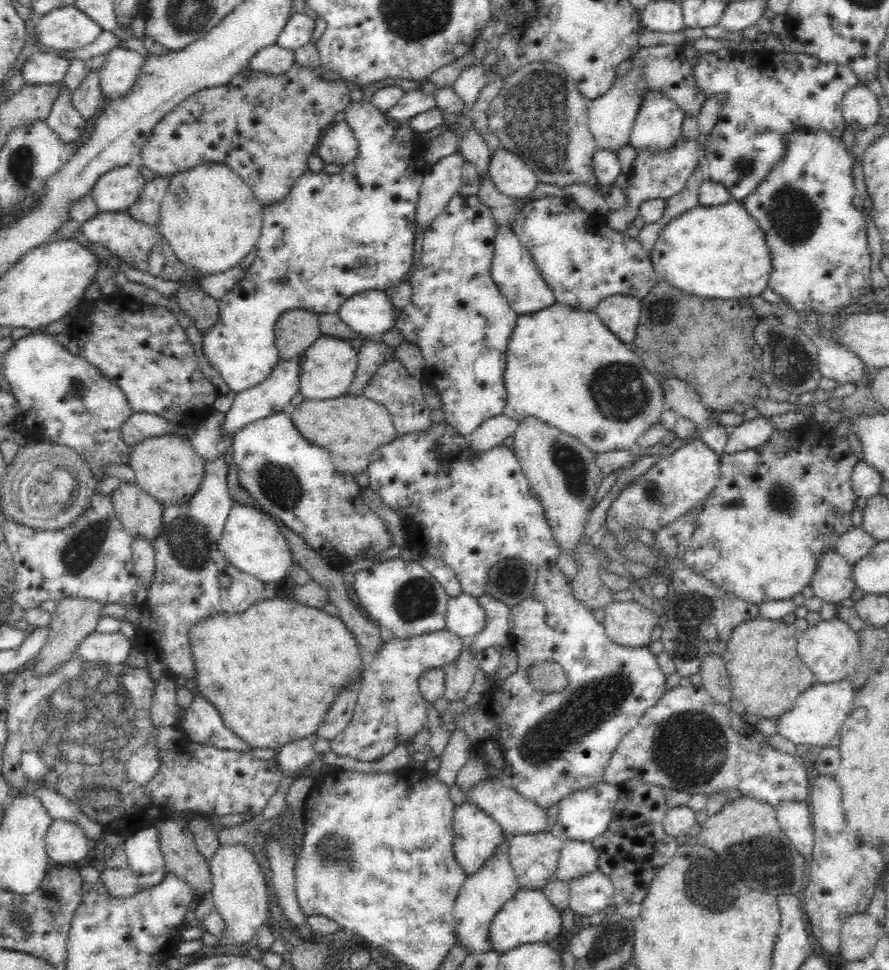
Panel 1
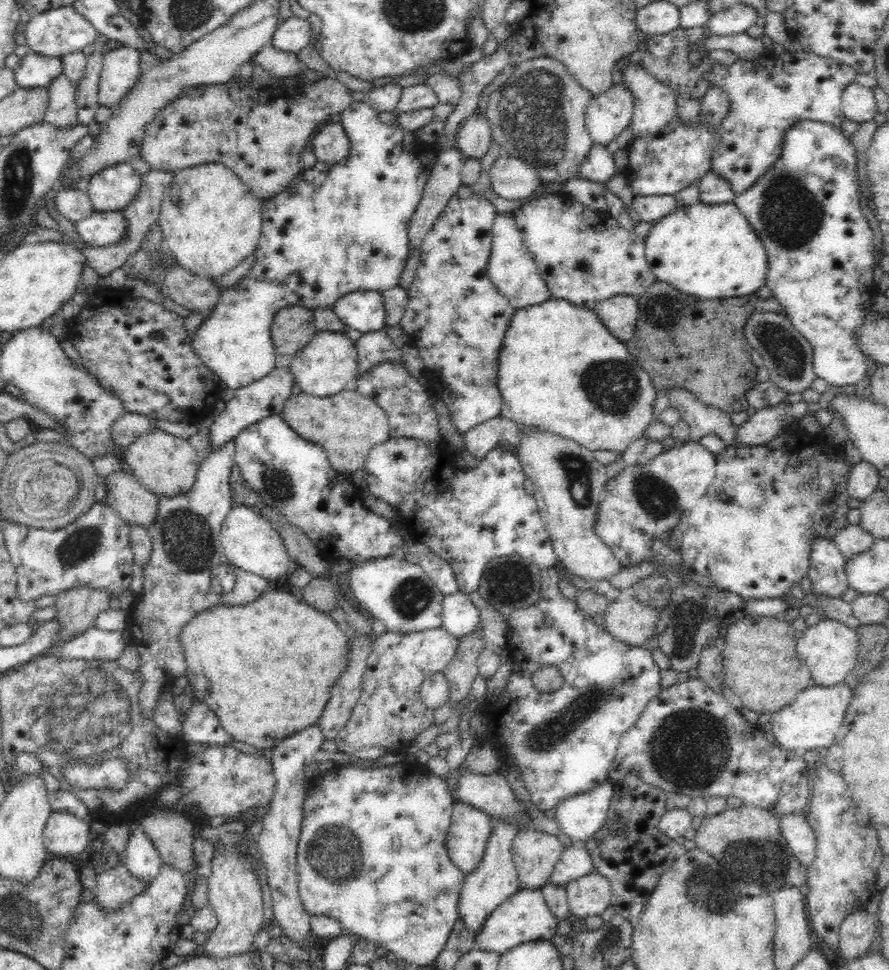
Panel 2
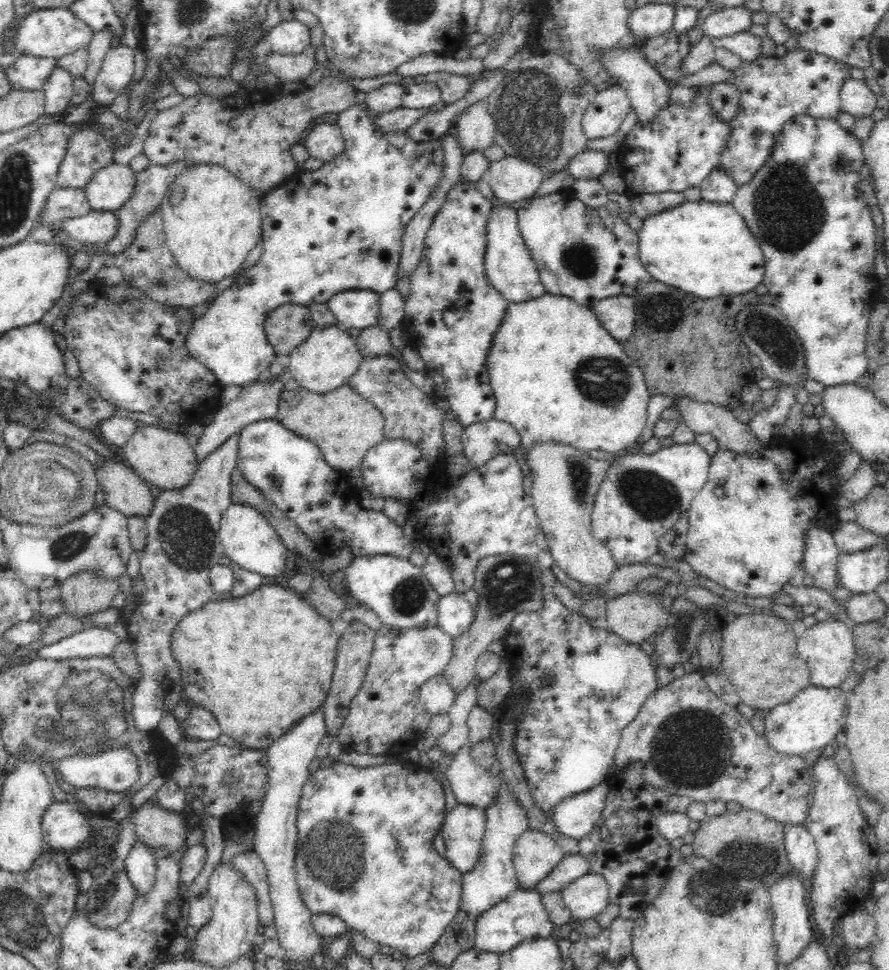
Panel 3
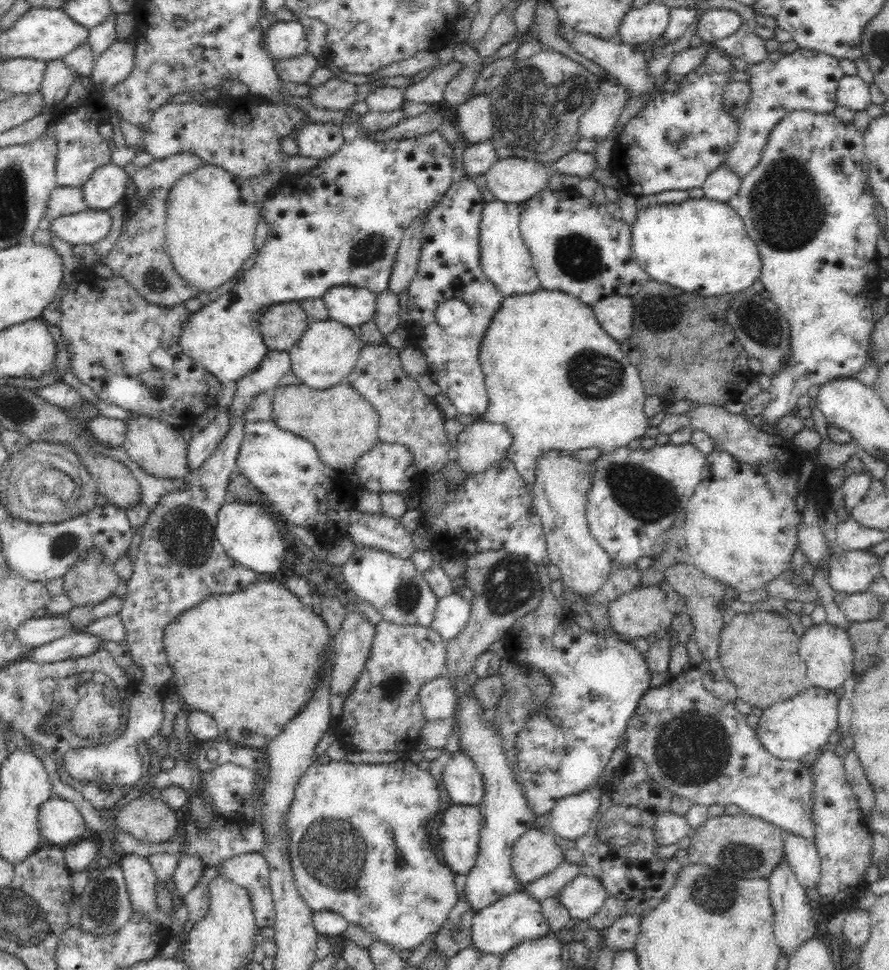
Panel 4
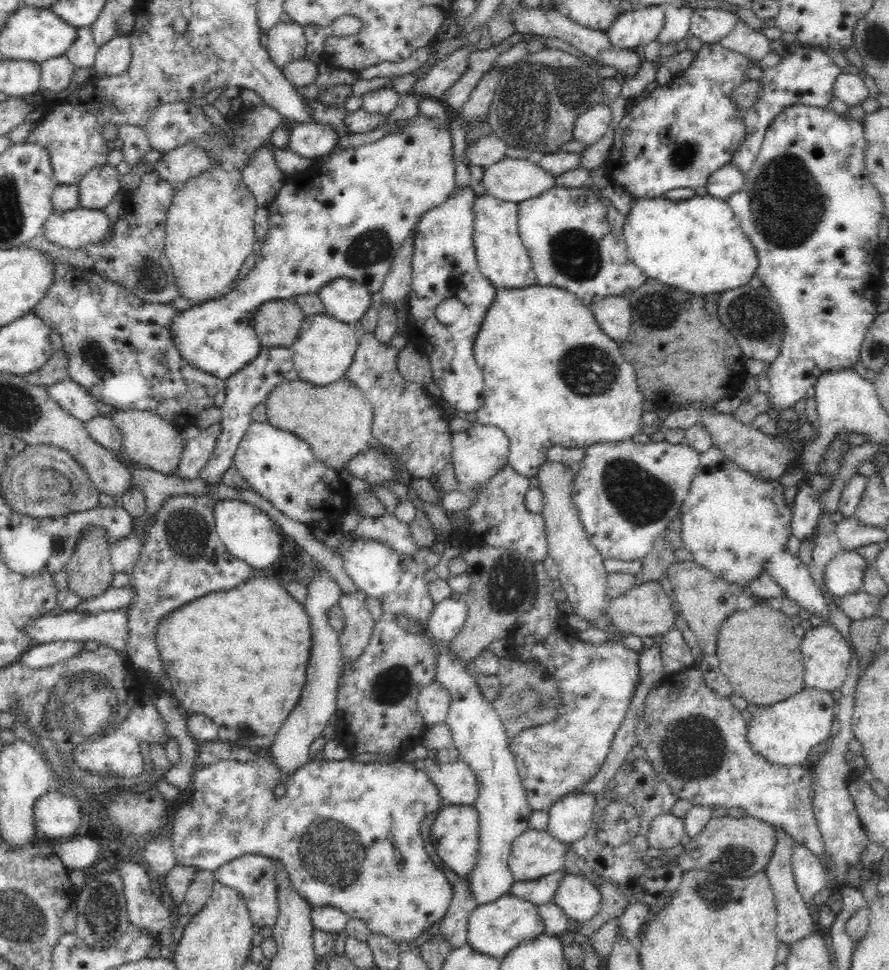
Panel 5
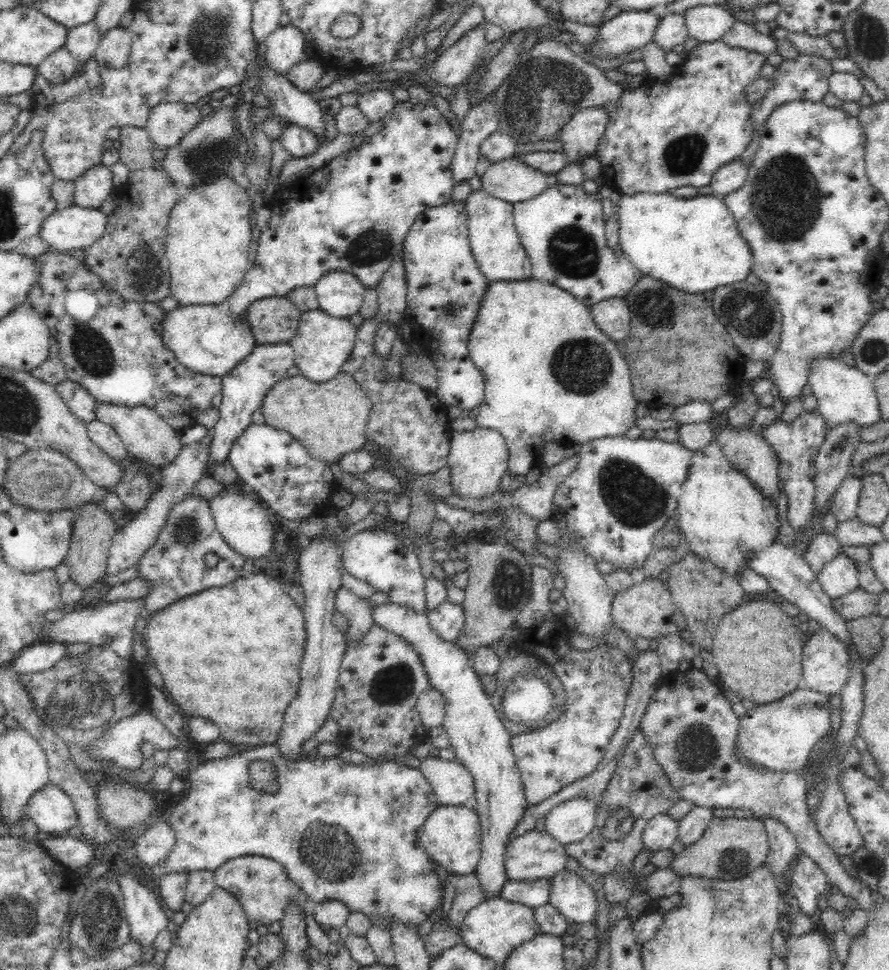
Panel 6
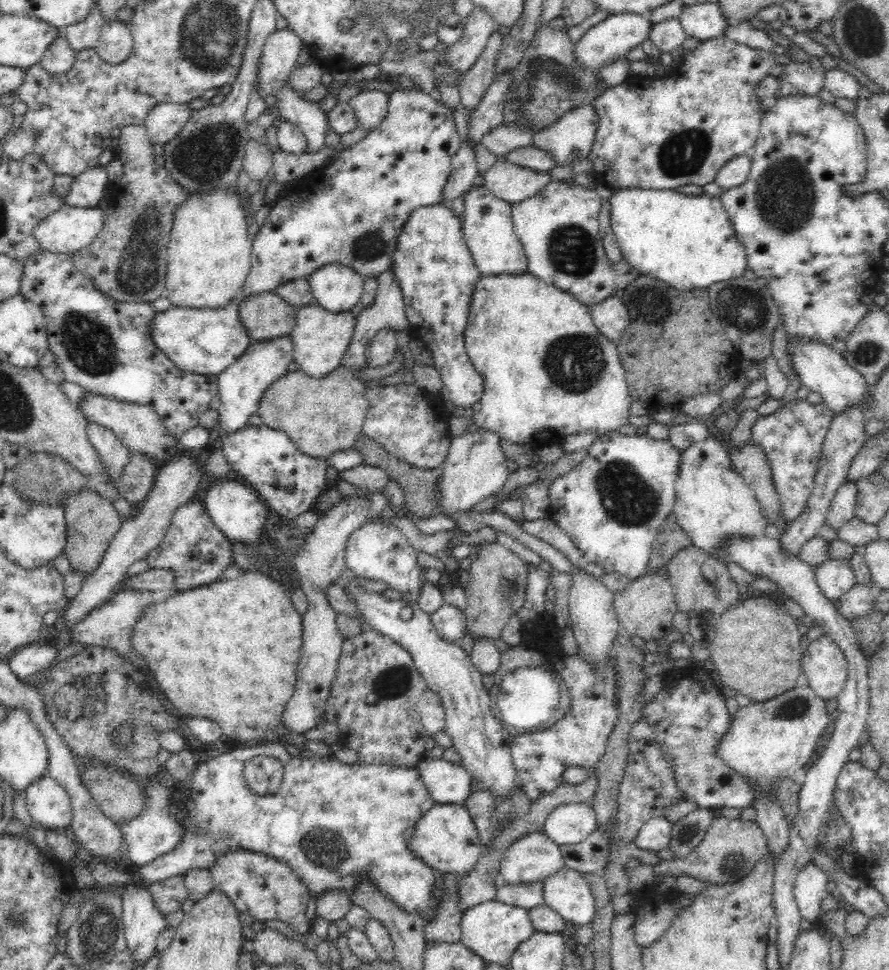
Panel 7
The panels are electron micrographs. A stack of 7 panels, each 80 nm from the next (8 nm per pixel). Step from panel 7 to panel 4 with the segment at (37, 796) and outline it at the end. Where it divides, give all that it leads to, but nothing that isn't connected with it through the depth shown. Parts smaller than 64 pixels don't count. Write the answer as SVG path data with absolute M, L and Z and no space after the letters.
M56 795L38 806L38 824L44 843L61 848L78 842L89 833L74 802Z

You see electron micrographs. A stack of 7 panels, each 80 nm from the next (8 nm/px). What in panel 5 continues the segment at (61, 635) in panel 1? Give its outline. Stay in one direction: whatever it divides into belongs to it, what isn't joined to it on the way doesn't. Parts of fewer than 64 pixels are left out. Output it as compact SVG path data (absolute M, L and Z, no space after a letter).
M91 527L80 537L65 568L67 588L85 601L110 587L115 572L110 564L112 544L107 532L102 527Z

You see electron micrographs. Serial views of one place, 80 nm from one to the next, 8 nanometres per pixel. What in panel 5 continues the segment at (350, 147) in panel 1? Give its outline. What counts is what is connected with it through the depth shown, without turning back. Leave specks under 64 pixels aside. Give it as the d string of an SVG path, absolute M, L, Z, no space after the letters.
M291 123L288 126L288 149L304 158L315 160L318 156L330 154L339 140L340 133L332 127L326 127L320 123Z

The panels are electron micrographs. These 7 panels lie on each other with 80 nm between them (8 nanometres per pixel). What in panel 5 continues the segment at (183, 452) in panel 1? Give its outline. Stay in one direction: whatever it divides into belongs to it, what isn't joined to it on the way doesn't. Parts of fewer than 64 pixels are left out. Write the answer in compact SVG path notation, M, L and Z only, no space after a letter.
M114 407L104 416L110 417L114 425L120 430L123 449L132 460L144 467L167 475L170 475L170 472L178 466L185 446L180 428L166 422L162 417L149 410L124 410Z

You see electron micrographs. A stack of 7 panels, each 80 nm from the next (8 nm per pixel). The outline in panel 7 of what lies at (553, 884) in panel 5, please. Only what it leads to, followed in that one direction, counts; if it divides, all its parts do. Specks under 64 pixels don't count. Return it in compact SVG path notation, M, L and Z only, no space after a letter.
M542 880L531 883L499 883L495 899L528 910L542 905Z

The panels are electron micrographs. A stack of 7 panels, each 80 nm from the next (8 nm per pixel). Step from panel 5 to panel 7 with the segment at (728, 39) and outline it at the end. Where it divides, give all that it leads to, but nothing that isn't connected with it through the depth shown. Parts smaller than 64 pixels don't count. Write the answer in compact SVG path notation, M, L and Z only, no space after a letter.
M742 21L740 24L734 24L725 31L726 38L730 41L734 41L740 45L747 45L754 49L763 49L768 52L772 52L775 56L785 54L785 50L782 46L776 44L766 32L758 30L749 24L748 21Z

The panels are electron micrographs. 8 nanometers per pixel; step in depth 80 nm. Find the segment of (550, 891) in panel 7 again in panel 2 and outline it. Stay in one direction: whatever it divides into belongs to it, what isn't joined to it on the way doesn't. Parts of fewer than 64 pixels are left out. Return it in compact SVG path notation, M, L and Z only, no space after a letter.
M598 872L570 881L565 887L569 911L578 918L602 914L611 905L612 887Z

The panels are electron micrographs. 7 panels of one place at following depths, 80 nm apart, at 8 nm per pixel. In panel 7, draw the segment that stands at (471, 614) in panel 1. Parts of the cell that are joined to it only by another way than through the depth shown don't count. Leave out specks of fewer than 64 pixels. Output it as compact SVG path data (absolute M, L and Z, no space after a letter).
M444 603L431 615L431 624L442 640L449 643L466 644L467 619L465 612Z

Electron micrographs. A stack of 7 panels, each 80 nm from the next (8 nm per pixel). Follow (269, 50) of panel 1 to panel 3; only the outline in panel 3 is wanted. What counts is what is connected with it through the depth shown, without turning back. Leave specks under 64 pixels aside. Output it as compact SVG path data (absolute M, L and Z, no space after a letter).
M312 46L293 55L268 53L264 63L268 70L282 82L303 82L317 68Z

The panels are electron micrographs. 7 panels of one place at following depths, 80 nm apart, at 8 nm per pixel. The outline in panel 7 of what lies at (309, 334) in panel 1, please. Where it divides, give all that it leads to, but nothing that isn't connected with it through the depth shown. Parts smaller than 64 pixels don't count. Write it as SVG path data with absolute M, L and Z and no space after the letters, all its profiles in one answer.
M275 292L250 294L238 304L238 319L252 341L289 335L294 318L296 307Z

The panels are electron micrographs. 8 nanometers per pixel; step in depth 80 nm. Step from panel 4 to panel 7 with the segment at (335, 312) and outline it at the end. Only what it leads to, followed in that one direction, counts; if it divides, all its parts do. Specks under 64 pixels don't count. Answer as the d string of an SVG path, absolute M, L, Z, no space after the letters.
M339 262L320 266L312 272L307 282L316 303L330 312L350 310L363 293L363 277Z

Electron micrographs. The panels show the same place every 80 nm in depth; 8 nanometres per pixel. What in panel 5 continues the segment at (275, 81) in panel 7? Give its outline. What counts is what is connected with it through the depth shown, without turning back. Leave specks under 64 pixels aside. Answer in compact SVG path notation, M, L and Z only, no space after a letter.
M276 24L267 32L266 50L270 61L280 70L284 70L290 62L305 58L306 40L304 30L298 24Z

